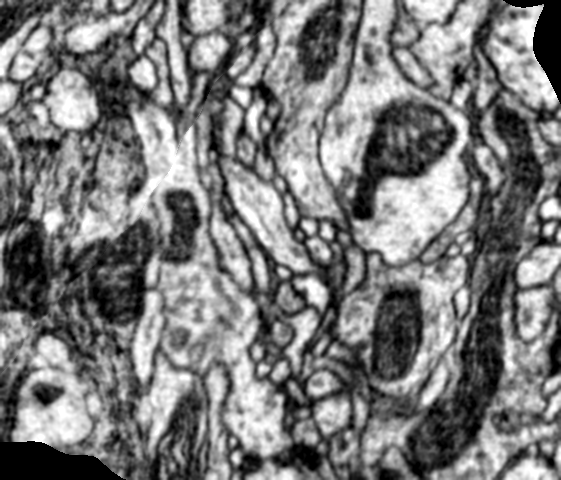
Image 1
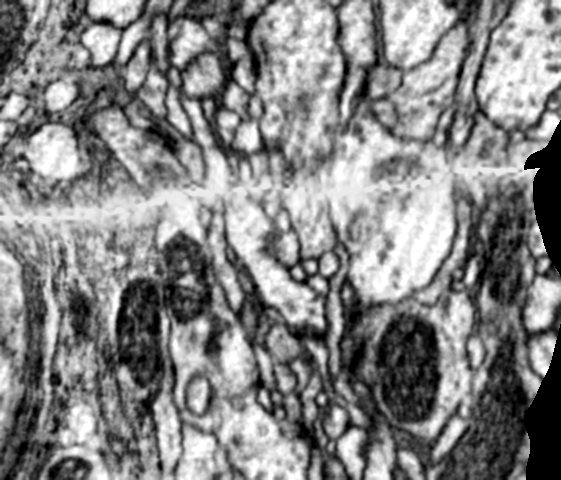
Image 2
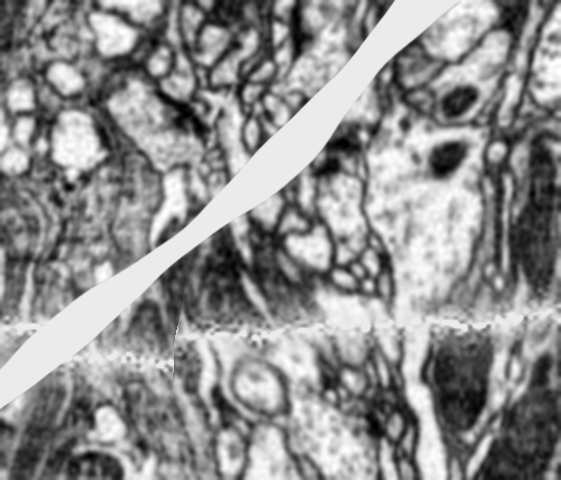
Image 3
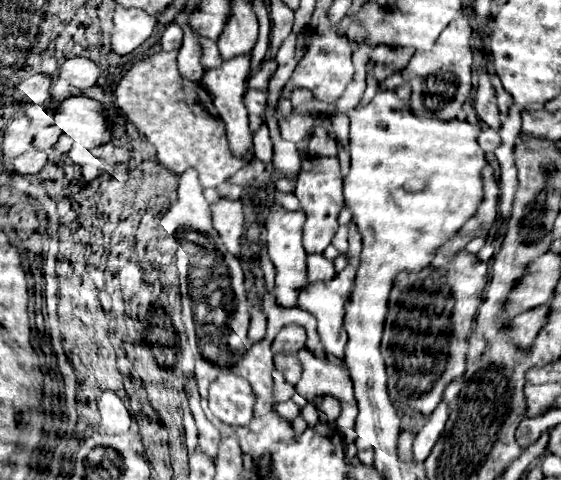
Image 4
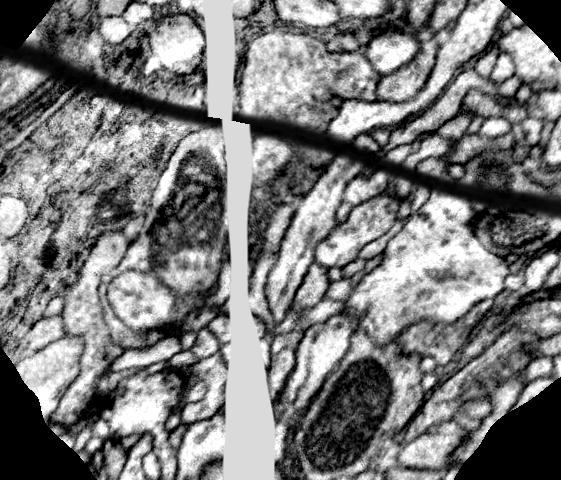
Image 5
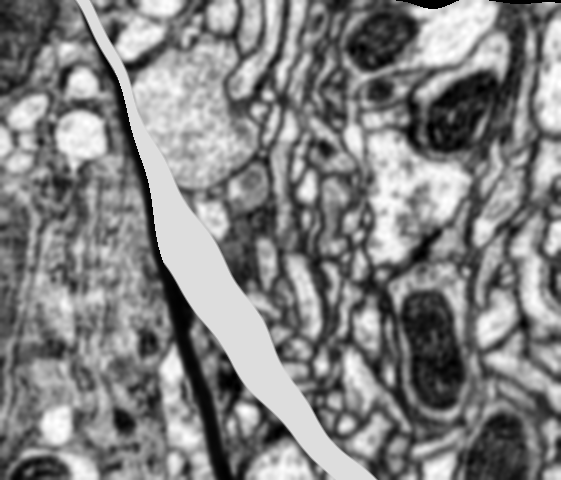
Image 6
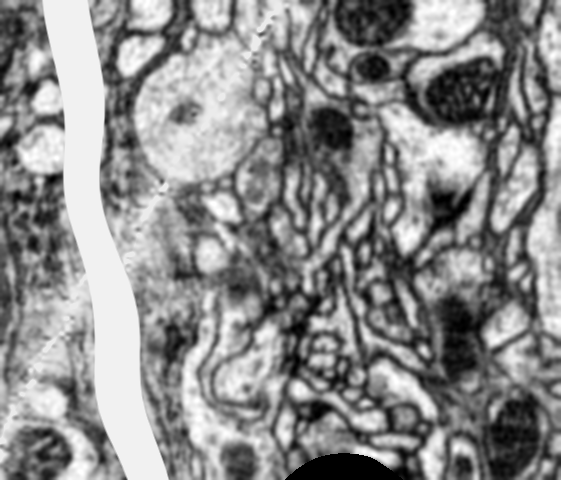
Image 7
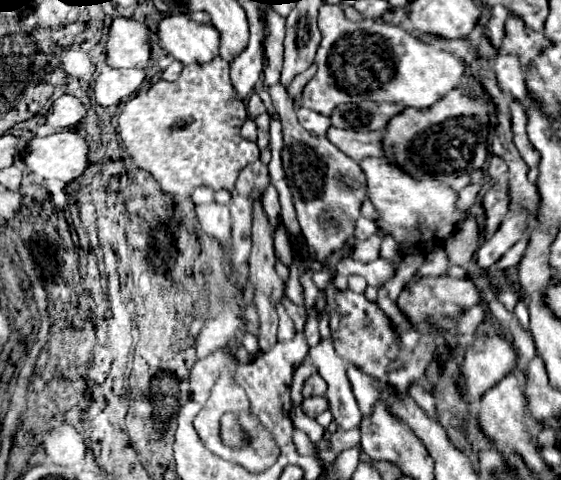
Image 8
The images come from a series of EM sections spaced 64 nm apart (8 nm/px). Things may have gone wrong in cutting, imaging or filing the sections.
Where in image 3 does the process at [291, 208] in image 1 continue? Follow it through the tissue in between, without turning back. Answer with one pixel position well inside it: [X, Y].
[311, 253]

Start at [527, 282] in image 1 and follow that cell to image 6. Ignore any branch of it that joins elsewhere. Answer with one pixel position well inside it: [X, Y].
[503, 313]

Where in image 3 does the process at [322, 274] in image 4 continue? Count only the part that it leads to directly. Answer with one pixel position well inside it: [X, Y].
[341, 276]

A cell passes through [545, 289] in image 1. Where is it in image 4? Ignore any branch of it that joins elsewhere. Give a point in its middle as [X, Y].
[526, 327]

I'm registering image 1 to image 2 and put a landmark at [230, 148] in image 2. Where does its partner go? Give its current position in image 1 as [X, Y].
[231, 86]

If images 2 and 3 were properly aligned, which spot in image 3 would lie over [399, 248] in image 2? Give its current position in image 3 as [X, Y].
[438, 241]

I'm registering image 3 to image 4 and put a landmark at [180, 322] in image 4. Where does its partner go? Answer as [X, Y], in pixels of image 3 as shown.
[164, 337]

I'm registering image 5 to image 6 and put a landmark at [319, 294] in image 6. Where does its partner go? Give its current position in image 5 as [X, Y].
[293, 291]

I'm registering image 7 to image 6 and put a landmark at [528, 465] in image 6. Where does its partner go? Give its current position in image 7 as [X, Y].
[550, 435]

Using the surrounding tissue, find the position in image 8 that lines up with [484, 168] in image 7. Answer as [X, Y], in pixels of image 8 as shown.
[476, 213]

